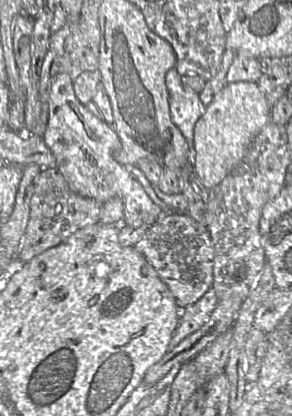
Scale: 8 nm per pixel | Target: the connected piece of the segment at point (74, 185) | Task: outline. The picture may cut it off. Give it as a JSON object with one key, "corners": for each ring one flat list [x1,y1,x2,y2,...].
{"corners":[[66,73,58,74,52,79,49,91,49,117,42,139,55,157,55,169,63,175,72,191,102,204,114,197,122,199,124,213,121,224,123,226,140,226,143,224,152,226,163,216,162,210,151,200,139,182,130,174,129,168,122,166,115,159,115,153,120,149,121,142,113,127,107,125,103,119,94,116,78,100,74,93,73,80]]}

